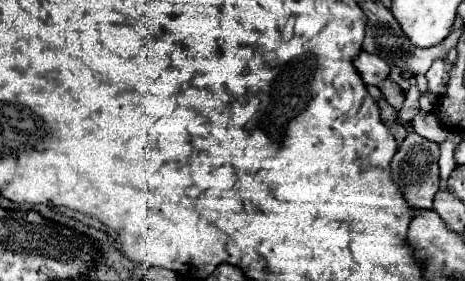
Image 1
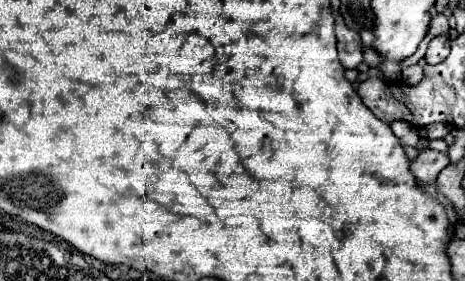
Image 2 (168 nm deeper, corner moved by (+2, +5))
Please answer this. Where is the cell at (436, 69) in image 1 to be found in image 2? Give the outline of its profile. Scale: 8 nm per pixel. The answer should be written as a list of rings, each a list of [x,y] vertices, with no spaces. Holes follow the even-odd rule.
[[[439,35],[439,37],[433,37],[429,47],[427,47],[427,53],[425,53],[425,61],[429,65],[437,65],[441,61],[445,61],[449,55],[449,35]]]

